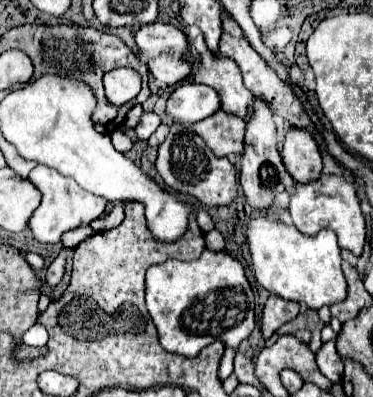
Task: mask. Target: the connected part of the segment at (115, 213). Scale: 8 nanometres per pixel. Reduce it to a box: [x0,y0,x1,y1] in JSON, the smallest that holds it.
[90,204,125,232]

